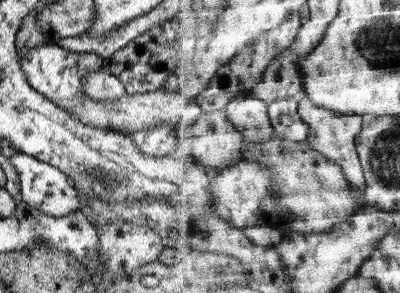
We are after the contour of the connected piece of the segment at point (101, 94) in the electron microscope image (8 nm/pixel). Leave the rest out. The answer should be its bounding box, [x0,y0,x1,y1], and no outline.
[80,66,125,104]

